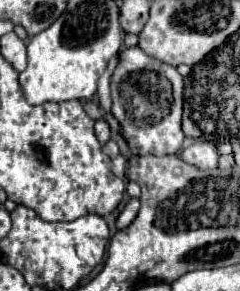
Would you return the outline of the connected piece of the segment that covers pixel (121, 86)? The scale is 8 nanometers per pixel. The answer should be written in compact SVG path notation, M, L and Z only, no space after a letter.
M139 47L123 49L111 75L111 99L111 113L123 127L123 139L133 155L169 155L181 151L185 139L181 131L183 77L175 67L145 55Z

